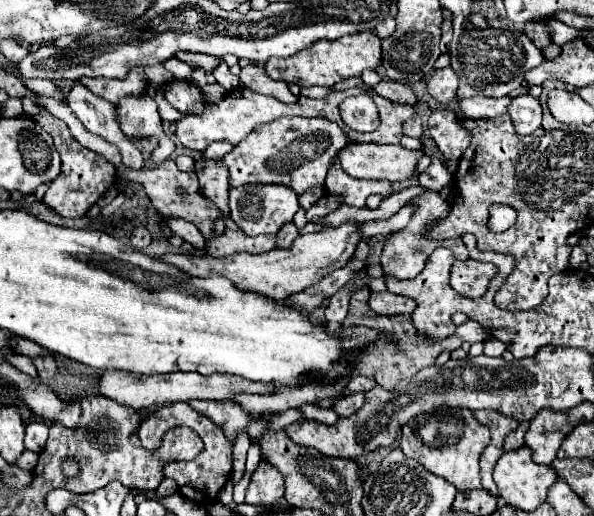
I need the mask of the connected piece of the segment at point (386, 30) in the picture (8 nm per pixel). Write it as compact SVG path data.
M386 17L384 21L380 21L378 25L376 25L376 29L374 29L374 33L380 37L380 39L386 39L386 37L390 37L392 33L394 33L394 29L396 29L396 23L394 23L394 17Z

